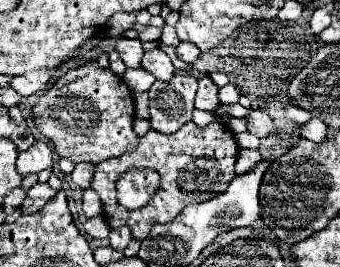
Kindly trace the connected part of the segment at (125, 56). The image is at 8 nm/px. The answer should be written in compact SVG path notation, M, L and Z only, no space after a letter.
M120 38L116 42L116 52L120 54L120 58L124 60L126 68L140 68L140 60L142 60L142 42L140 40L130 40L130 38Z

